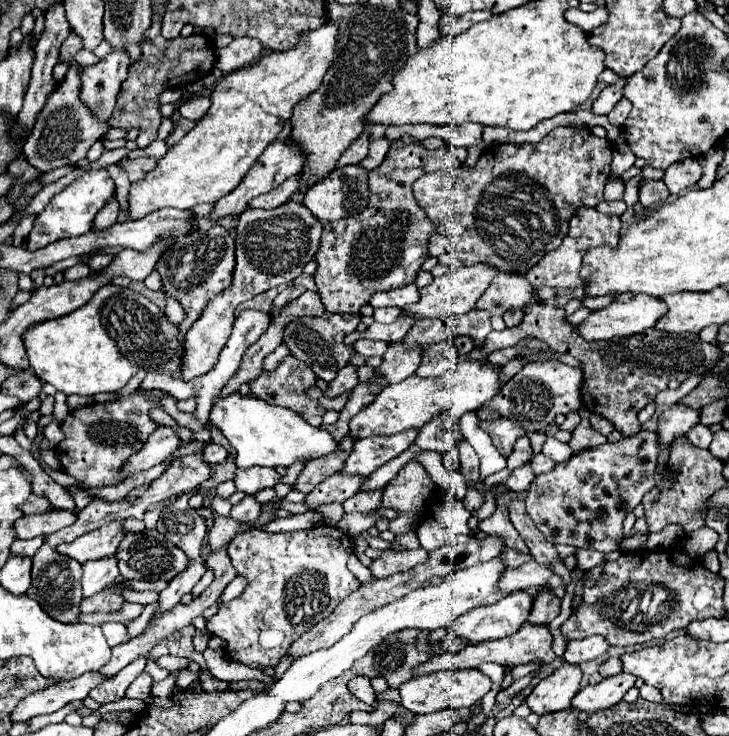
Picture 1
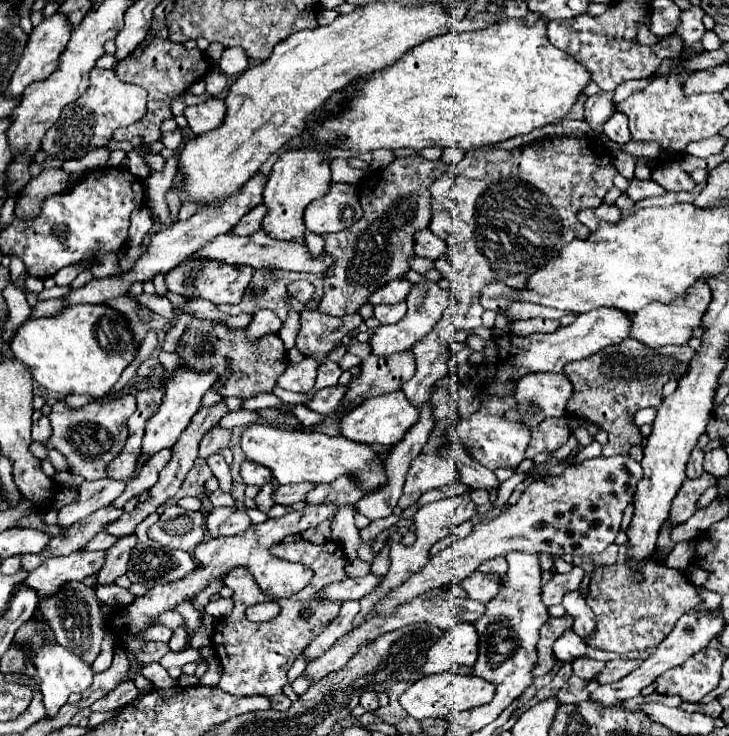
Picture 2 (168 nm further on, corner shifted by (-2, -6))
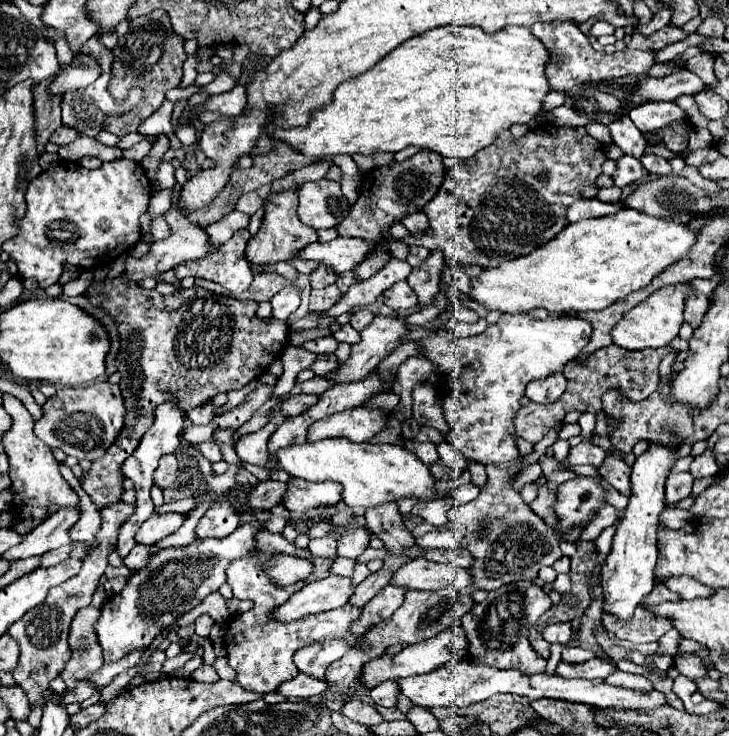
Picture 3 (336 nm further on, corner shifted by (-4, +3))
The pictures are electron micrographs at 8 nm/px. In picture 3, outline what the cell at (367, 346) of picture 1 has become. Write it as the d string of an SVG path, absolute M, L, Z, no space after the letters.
M344 325L344 327L342 327L340 331L336 331L332 337L338 339L340 343L350 343L350 345L354 345L354 343L358 343L360 333L358 333L352 325Z

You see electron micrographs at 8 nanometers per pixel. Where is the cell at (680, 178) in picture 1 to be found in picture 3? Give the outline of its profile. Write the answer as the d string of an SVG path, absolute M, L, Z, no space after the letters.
M644 155L640 159L640 163L652 173L652 175L670 175L672 173L672 167L670 167L670 161L664 159L664 157L658 157L658 155Z

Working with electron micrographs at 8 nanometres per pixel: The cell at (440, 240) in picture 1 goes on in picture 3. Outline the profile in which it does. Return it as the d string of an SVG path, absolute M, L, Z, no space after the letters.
M422 211L404 217L404 219L402 219L402 225L404 225L410 233L424 233L424 231L430 227L428 217L426 217L426 213L422 213Z

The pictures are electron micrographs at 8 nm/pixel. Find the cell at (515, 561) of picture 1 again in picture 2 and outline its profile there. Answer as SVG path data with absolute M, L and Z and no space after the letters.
M492 558L488 562L484 562L482 566L478 566L480 572L490 572L490 574L498 574L498 576L504 576L506 570L508 570L508 564L506 564L506 558Z

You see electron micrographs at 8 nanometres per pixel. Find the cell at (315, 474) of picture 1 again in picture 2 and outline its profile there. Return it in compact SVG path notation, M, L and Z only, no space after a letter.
M300 484L300 486L278 486L278 488L274 488L274 492L272 492L272 500L274 500L274 504L294 506L294 504L298 504L298 502L304 500L304 494L306 494L310 488L312 488L312 486L304 486L304 484Z

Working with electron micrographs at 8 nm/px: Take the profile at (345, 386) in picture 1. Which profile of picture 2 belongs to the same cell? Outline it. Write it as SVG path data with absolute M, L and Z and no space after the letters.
M330 386L330 388L322 388L318 390L310 402L306 402L304 406L308 406L310 410L314 412L320 412L320 414L326 414L326 416L332 416L336 414L342 398L344 398L344 386Z

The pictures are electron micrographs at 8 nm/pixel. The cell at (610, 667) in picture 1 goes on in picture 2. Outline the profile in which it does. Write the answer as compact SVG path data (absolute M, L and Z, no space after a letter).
M576 658L572 662L572 672L584 680L592 680L602 668L604 668L604 662L592 660L592 658Z

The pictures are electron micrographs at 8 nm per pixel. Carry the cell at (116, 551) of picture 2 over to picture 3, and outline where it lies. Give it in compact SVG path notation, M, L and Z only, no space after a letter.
M174 397L166 399L164 403L160 403L156 409L154 409L154 423L152 427L144 433L138 449L134 451L134 455L130 455L124 465L122 465L122 473L124 477L132 479L136 483L136 513L122 525L120 529L120 535L118 535L118 545L116 545L116 551L120 557L126 557L130 553L130 549L136 545L134 541L134 533L142 527L142 523L154 513L154 505L152 505L152 499L150 499L150 489L154 487L154 479L152 479L152 473L154 469L158 467L158 459L166 453L174 453L180 445L180 437L182 437L182 431L184 431L184 423L186 423L186 411L178 405L178 401L174 401Z

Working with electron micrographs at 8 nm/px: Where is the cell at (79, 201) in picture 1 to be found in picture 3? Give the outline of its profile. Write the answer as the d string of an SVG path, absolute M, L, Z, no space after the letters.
M116 159L102 163L98 169L84 169L78 163L58 163L42 171L26 189L26 215L18 221L18 235L2 245L2 249L16 261L20 277L34 277L42 289L58 281L62 265L70 263L80 269L96 269L128 253L142 237L140 217L148 209L150 181L140 163Z

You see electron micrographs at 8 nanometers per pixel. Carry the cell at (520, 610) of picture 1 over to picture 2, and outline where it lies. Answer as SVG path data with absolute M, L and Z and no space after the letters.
M468 622L456 624L440 638L440 642L436 642L428 650L426 664L420 666L418 672L430 676L430 674L444 674L460 666L474 666L478 654L476 646L478 638L476 630L472 630L472 624Z

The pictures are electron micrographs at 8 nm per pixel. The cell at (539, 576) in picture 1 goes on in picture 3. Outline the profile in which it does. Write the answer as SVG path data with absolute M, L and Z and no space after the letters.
M424 557L408 561L390 579L392 585L402 585L408 589L418 589L418 591L446 589L446 585L470 587L472 581L474 581L474 577L470 577L468 569L426 561Z

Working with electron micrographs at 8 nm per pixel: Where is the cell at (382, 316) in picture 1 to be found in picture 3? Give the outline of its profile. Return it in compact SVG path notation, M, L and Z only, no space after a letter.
M398 281L396 285L392 285L390 289L386 289L382 293L382 301L384 305L388 305L392 311L398 309L410 309L416 305L416 293L408 287L406 281Z

